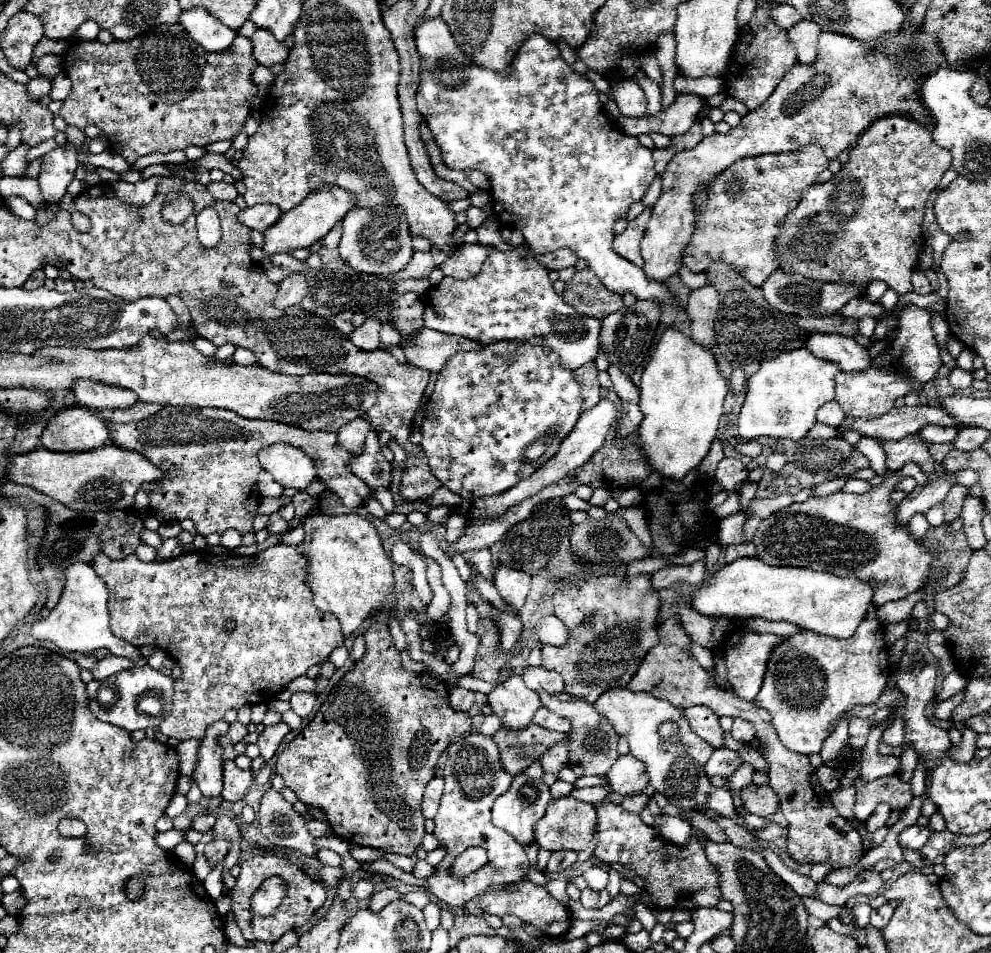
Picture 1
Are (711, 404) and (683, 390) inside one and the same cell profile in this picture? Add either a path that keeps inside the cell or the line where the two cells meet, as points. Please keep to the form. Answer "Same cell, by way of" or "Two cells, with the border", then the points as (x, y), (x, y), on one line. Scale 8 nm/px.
Same cell, by way of (697, 398)

